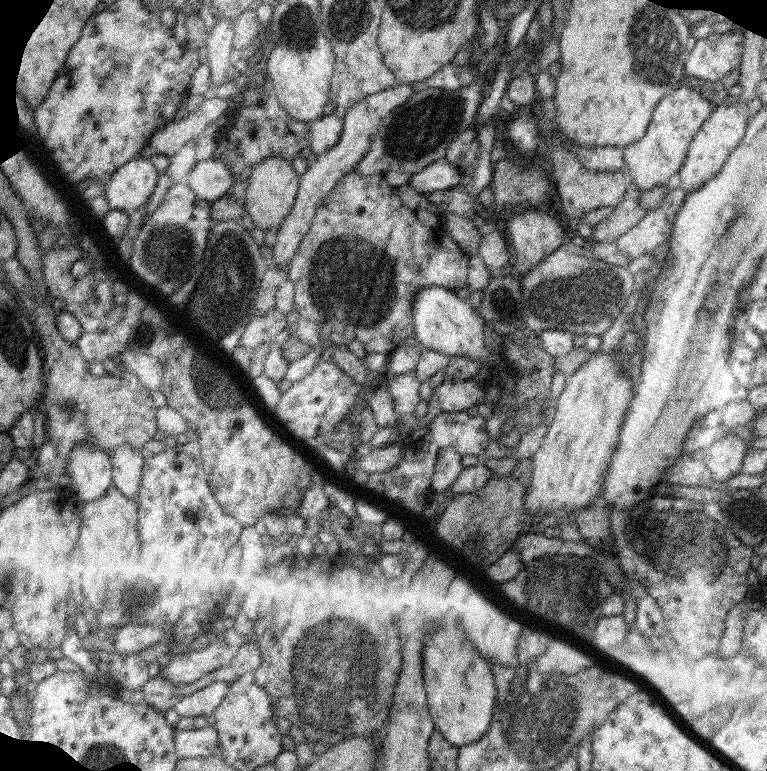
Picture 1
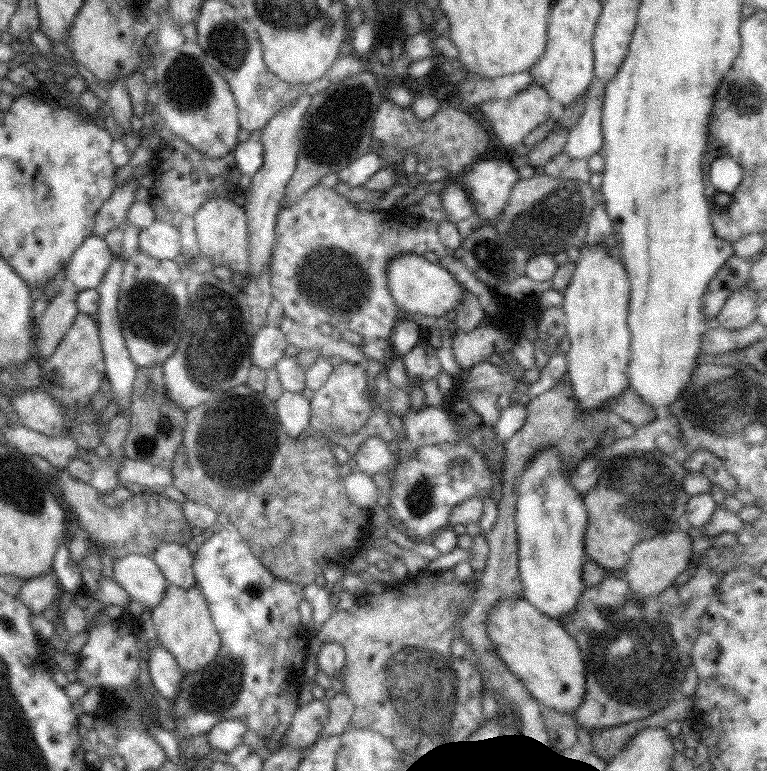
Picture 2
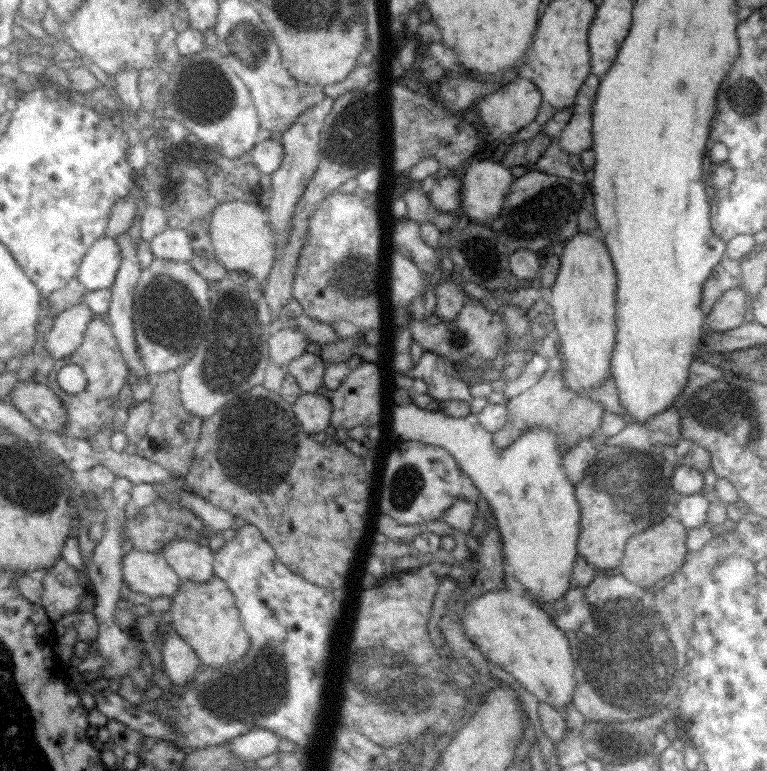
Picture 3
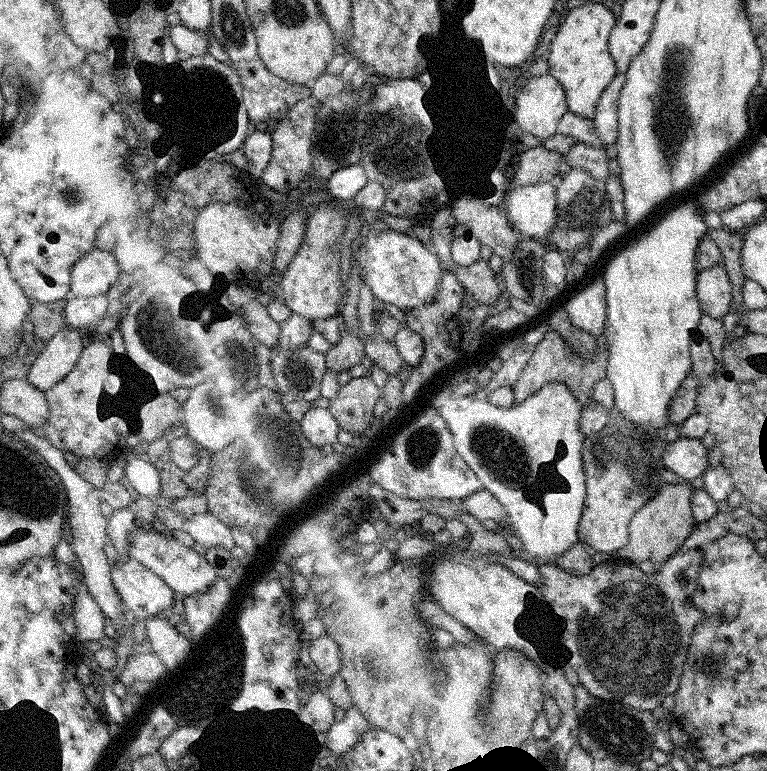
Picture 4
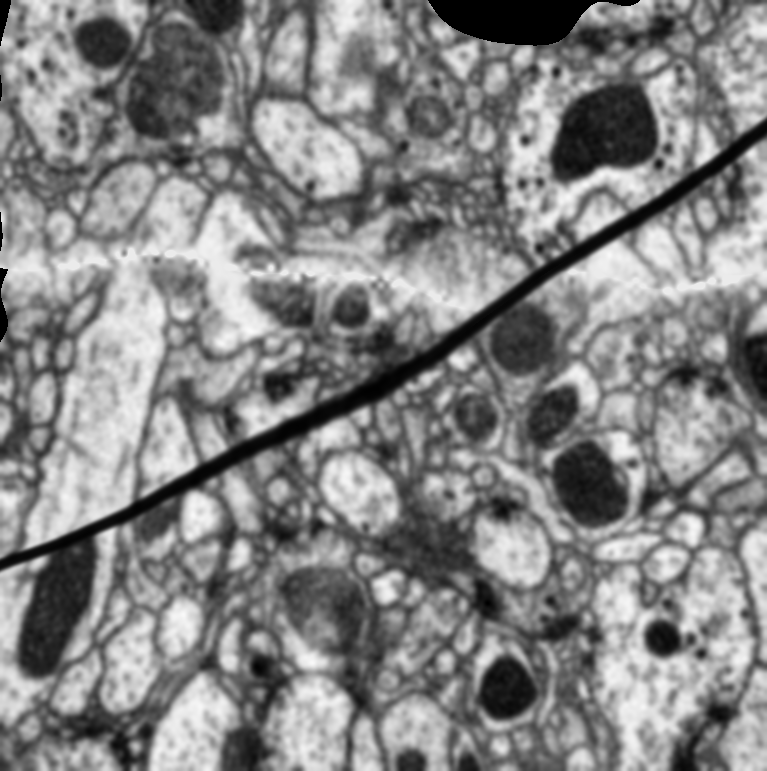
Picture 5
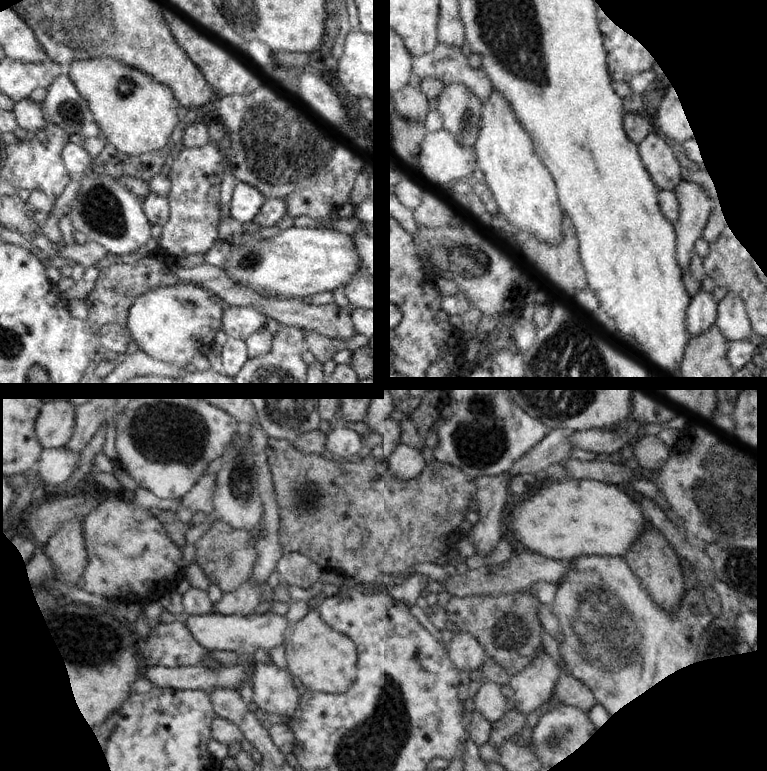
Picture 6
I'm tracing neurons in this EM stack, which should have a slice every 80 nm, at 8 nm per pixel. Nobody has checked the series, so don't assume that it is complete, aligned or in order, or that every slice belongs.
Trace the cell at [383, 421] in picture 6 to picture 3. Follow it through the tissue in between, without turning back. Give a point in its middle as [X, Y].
[535, 507]

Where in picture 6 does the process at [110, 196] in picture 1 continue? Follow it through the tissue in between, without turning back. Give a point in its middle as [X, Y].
[56, 420]

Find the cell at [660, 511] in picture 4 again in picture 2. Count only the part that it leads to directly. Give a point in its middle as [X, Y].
[654, 564]

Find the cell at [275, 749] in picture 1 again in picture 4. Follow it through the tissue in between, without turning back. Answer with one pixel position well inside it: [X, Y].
[381, 754]

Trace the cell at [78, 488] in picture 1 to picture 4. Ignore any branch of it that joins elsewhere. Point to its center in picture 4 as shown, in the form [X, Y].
[143, 592]

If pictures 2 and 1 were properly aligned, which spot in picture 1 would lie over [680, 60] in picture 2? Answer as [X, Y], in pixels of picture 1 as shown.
[766, 192]

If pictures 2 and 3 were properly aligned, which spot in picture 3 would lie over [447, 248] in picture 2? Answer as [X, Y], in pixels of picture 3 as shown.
[423, 246]

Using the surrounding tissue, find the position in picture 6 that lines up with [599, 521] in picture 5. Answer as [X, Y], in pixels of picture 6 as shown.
[137, 412]

